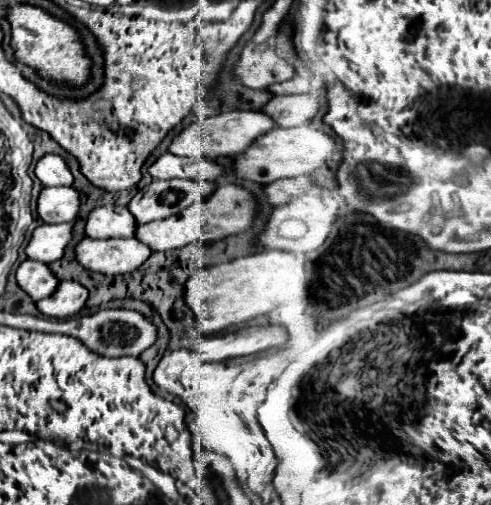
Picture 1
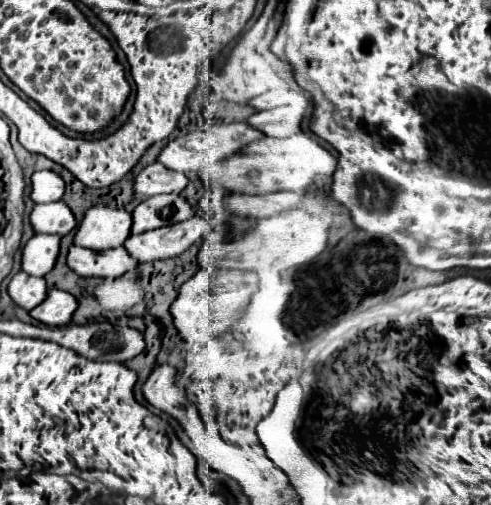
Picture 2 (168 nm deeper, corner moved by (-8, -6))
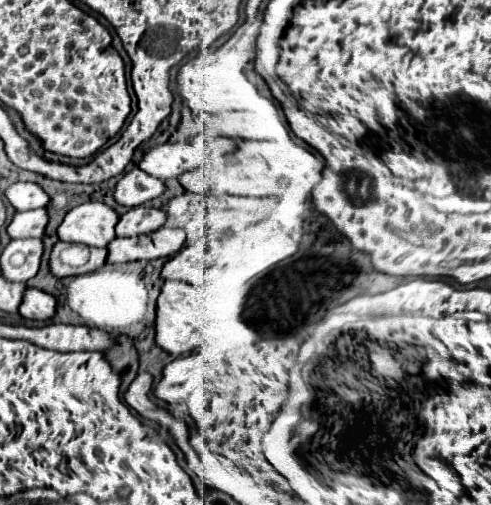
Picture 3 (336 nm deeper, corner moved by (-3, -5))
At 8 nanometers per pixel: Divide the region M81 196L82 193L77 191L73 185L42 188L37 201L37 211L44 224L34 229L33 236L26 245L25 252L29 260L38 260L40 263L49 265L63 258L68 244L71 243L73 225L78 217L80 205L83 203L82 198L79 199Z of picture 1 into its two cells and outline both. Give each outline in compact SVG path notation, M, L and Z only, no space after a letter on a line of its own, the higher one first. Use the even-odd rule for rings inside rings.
M71 186L43 187L37 201L38 216L47 224L62 224L75 221L82 193Z
M75 221L62 224L44 223L35 228L25 249L28 259L49 265L63 258L68 244L71 243L74 224Z

